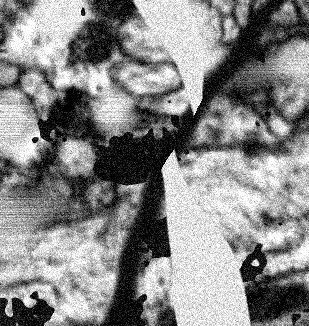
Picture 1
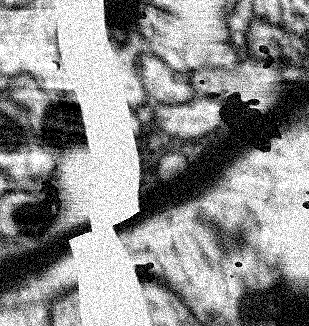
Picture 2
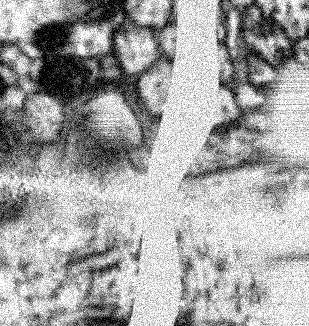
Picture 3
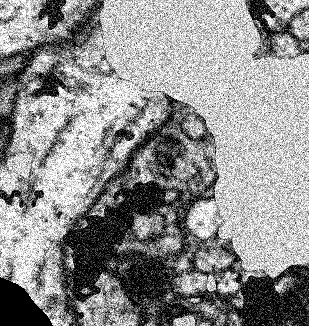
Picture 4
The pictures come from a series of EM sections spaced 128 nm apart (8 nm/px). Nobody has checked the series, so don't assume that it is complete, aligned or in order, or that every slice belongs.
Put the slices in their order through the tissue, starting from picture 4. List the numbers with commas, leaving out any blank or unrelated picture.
4, 2, 1, 3

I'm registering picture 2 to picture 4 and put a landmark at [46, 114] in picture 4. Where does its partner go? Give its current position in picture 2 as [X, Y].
[202, 224]

